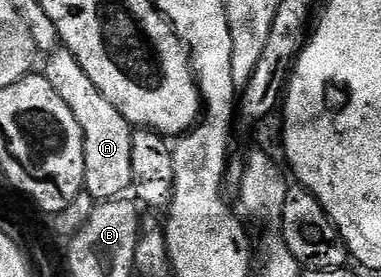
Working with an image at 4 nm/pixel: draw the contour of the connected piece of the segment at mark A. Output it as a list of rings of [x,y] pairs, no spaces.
[[[59,47],[45,58],[46,69],[44,76],[48,83],[52,83],[56,95],[68,103],[68,111],[76,115],[76,123],[80,123],[80,131],[84,135],[84,163],[86,164],[86,188],[85,192],[94,198],[95,202],[113,201],[121,198],[122,193],[131,188],[132,165],[131,165],[131,132],[132,126],[104,95],[84,75],[84,67],[75,59],[70,50]]]

